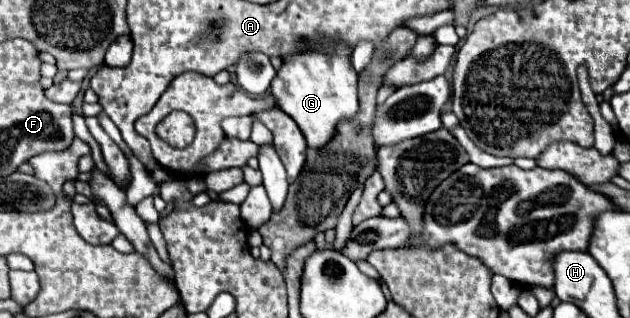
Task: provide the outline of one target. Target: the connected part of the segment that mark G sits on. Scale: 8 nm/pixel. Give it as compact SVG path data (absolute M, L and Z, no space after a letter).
M337 44L335 52L299 52L283 60L281 70L271 82L271 94L277 98L279 108L297 122L307 146L313 150L327 146L327 142L335 138L339 122L353 120L359 114L357 72L349 66L349 58L351 50L345 44Z

